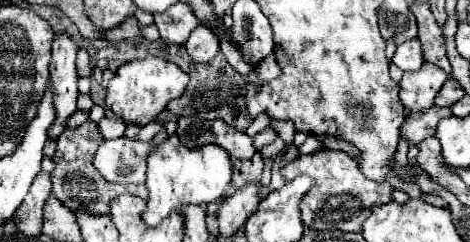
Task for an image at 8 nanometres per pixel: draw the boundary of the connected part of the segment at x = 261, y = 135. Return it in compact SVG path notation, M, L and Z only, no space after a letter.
M266 128L266 130L262 130L262 132L258 132L258 134L254 136L254 146L260 150L262 146L272 144L272 142L276 140L276 136L278 136L278 134L274 134L272 128Z

